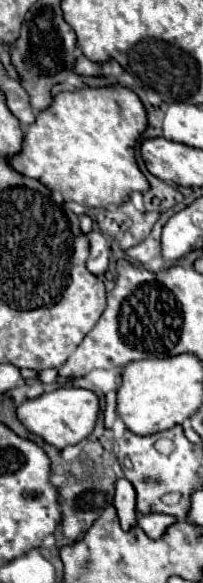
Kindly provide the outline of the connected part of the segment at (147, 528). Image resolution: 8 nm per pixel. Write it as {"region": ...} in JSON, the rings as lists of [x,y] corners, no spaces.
{"region":[[[149,512],[149,514],[139,514],[139,516],[137,516],[137,524],[143,528],[143,532],[145,532],[149,538],[161,536],[161,532],[165,532],[165,528],[169,528],[169,526],[175,524],[175,522],[177,522],[177,518],[175,518],[175,516],[169,516],[169,514]]]}

